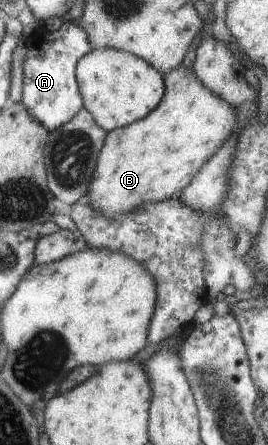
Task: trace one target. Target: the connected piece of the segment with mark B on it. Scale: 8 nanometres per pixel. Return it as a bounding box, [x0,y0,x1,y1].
[86,64,236,218]

